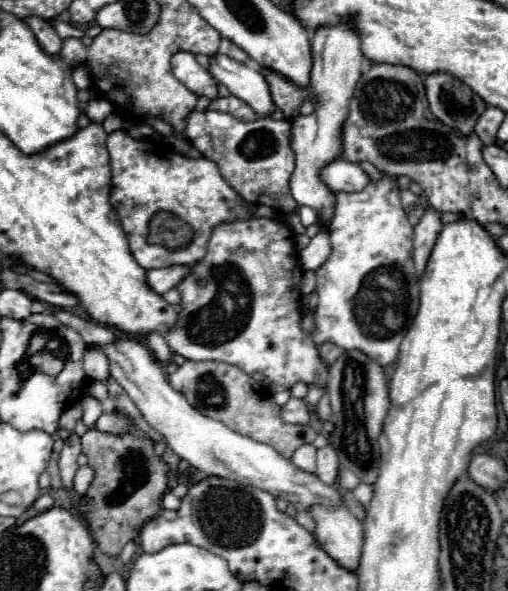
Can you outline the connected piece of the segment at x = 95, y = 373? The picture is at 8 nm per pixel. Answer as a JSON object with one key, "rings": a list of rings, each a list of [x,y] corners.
{"rings":[[[89,345],[85,349],[83,369],[85,369],[85,375],[89,379],[99,379],[99,381],[107,381],[109,379],[109,361],[107,361],[105,353],[95,345]]]}

